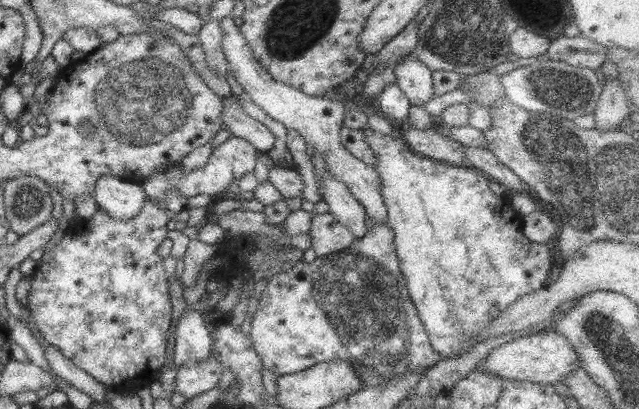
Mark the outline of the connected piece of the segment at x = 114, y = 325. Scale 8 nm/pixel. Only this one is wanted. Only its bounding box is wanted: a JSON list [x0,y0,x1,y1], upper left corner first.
[26,198,171,393]

